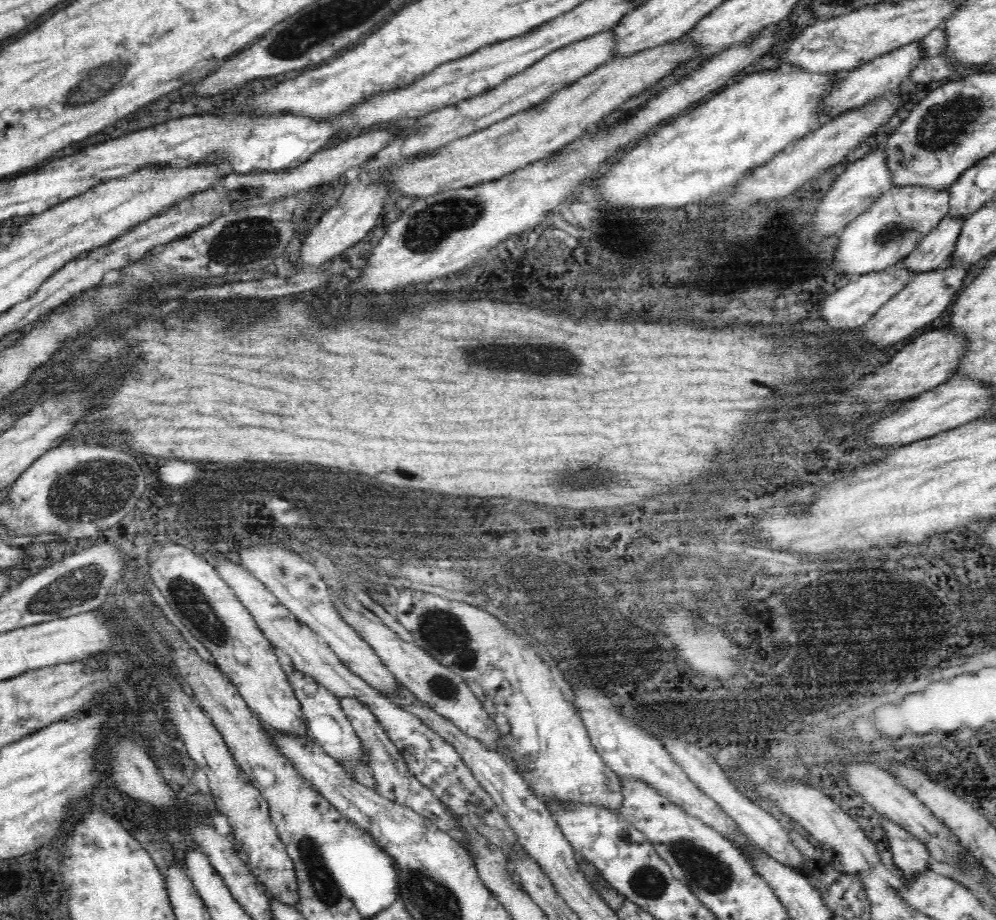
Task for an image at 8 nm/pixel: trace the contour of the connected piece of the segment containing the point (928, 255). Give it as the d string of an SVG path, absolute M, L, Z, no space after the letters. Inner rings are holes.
M946 215L916 245L916 248L905 258L911 274L928 272L934 268L946 267L956 248L961 228L964 224L964 216Z

